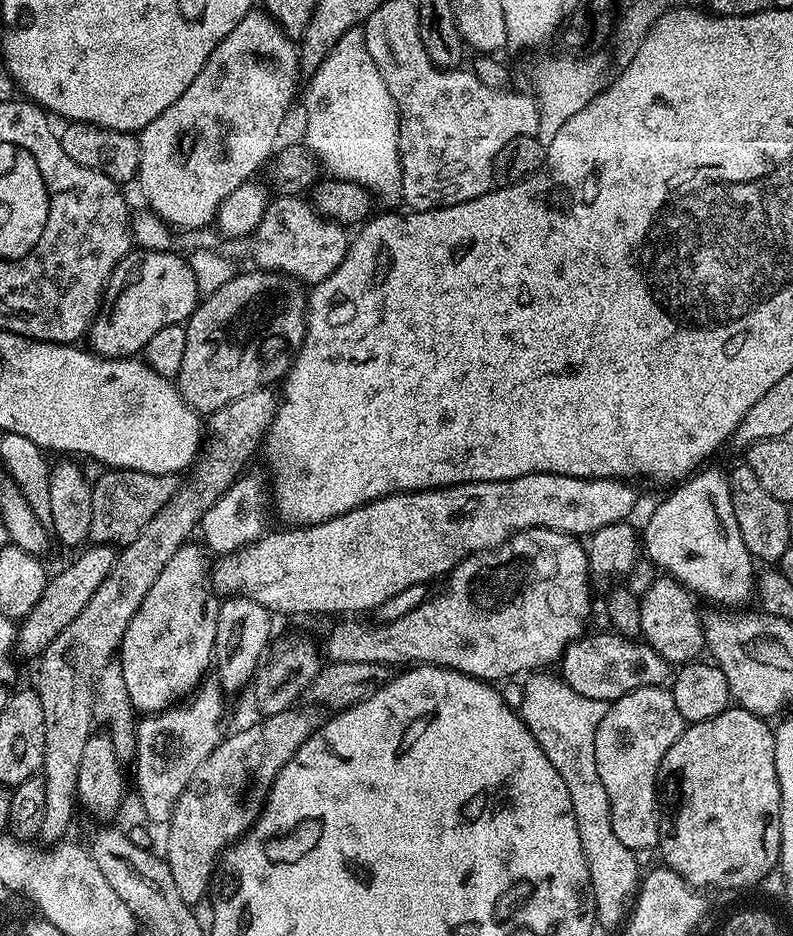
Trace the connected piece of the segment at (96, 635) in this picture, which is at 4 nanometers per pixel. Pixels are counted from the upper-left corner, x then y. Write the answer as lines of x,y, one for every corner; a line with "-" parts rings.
261,386
250,390
250,394
242,394
242,398
234,398
234,402
230,402
226,406
222,406
216,412
211,413
206,420
206,432
212,435
212,444
205,443
203,445
202,451
199,453
198,459
195,461
194,467
191,469
192,477
189,480
185,479
181,483
180,488
174,494
174,498
170,498
170,502
165,508
160,510
158,514
154,516
146,524
146,530
142,530
142,534
138,534
138,538
134,538
134,542
123,545
119,549
116,564
110,570
110,574
106,578
106,582
102,582
102,586
98,586
98,590
94,590
94,598
90,598
90,602
86,602
86,610
82,610
82,614
78,614
78,618
74,618
74,622
70,622
70,626
66,626
66,630
62,630
62,634
58,634
58,638
54,638
54,642
50,642
50,646
46,646
46,650
41,652
38,657
38,663
40,665
36,668
36,681
34,681
34,687
38,698
42,702
42,718
46,718
46,750
44,751
44,766
42,769
42,775
44,781
46,782
46,818
42,818
42,830
38,834
39,839
44,839
48,841
44,842
60,842
65,839
64,836
68,832
68,827
72,824
72,819
76,816
76,810
78,811
78,799
77,799
77,790
78,790
78,766
81,765
82,752
86,747
86,742
91,738
94,733
94,721
92,719
92,694
94,691
94,681
101,668
104,667
105,663
111,661
113,657
117,655
120,651
120,643
122,638
126,634
126,626
130,626
130,618
134,618
134,614
138,614
138,606
142,606
142,602
146,598
146,594
150,594
150,586
154,586
154,582
158,578
158,574
162,574
162,570
166,566
166,562
170,562
170,558
174,558
174,554
177,550
180,549
184,544
189,543
192,531
195,530
196,524
198,525
203,521
204,517
211,513
212,509
216,507
216,503
219,500
224,499
225,492
236,483
238,477
245,471
244,468
248,464
248,459
255,454
256,448
261,447
262,437
265,432
268,431
269,425
272,424
272,420
276,416
276,410
278,407
278,396
272,393
273,389
268,386

